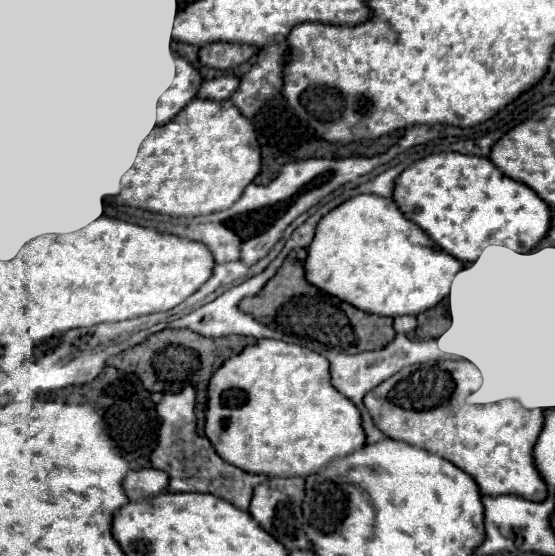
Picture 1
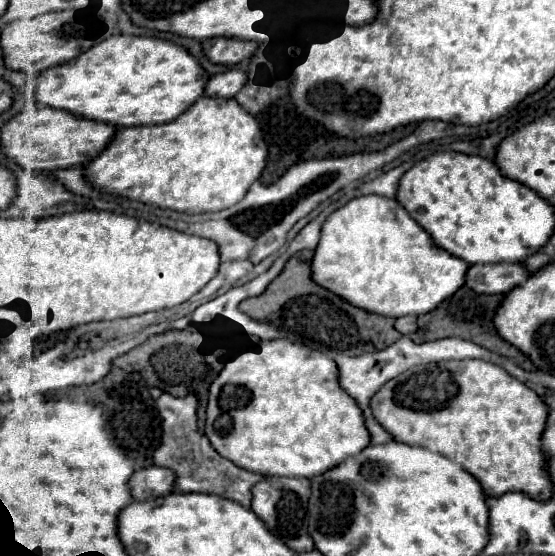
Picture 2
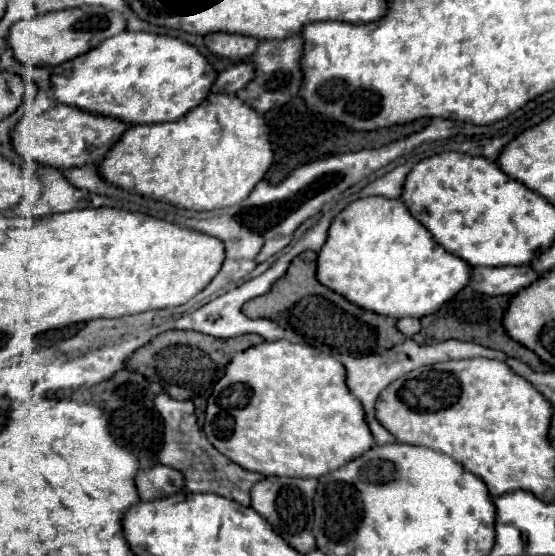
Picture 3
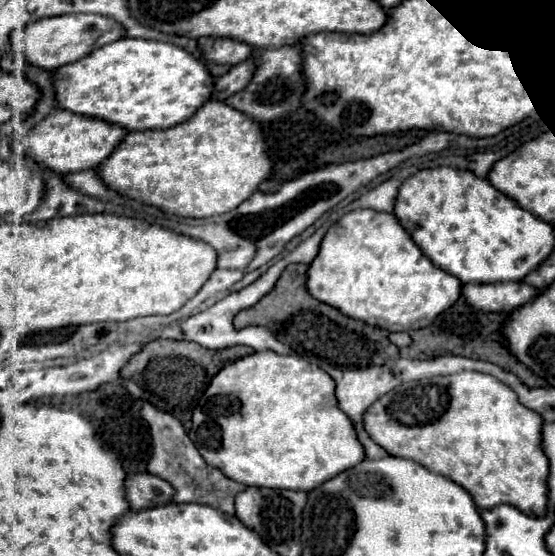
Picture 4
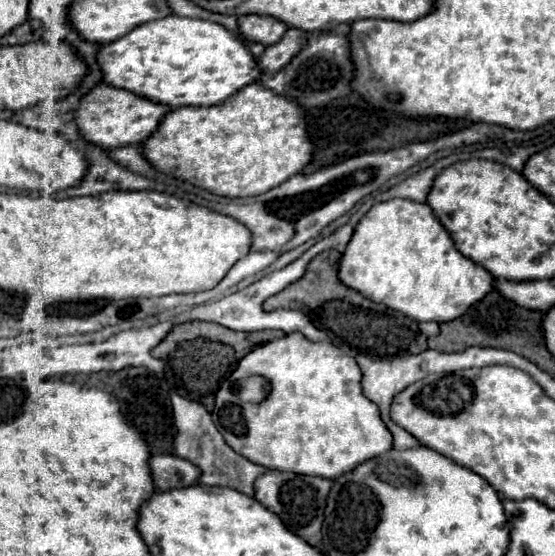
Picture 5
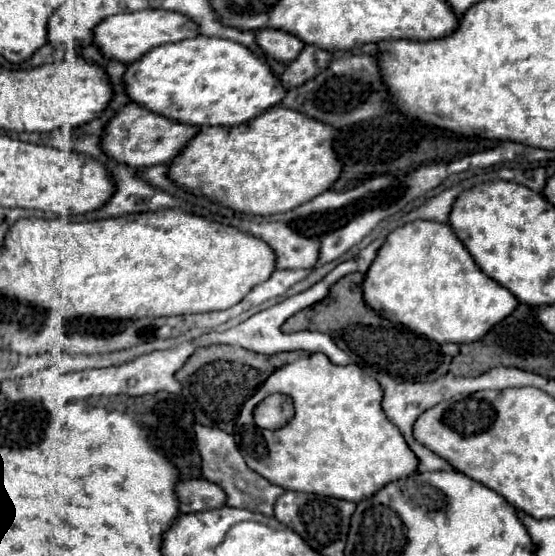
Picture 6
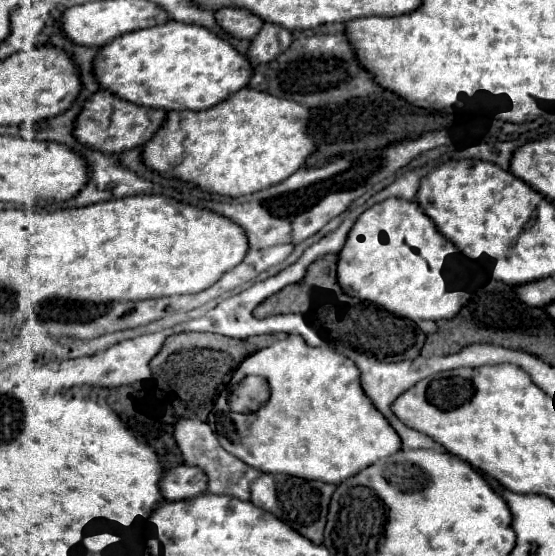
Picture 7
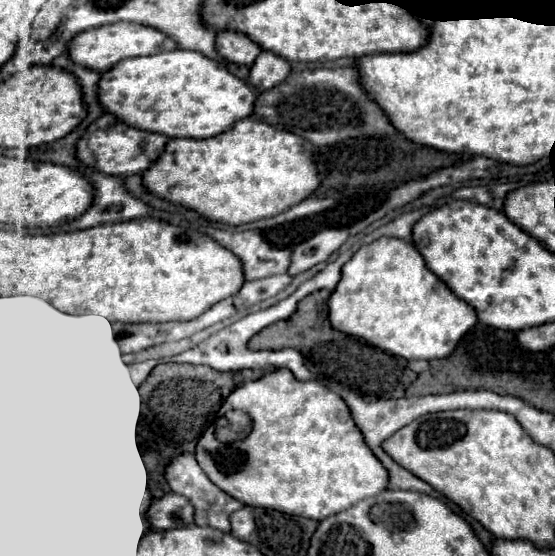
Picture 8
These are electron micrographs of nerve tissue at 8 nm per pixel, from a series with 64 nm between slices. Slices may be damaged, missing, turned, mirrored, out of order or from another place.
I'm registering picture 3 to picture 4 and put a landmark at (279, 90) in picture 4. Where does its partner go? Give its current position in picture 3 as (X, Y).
(289, 79)

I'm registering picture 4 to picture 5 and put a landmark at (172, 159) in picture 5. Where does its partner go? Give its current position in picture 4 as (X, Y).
(140, 178)

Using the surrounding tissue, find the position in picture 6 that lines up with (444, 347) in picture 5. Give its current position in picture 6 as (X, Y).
(462, 368)

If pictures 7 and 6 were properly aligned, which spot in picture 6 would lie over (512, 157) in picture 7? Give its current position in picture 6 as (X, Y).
(549, 184)

